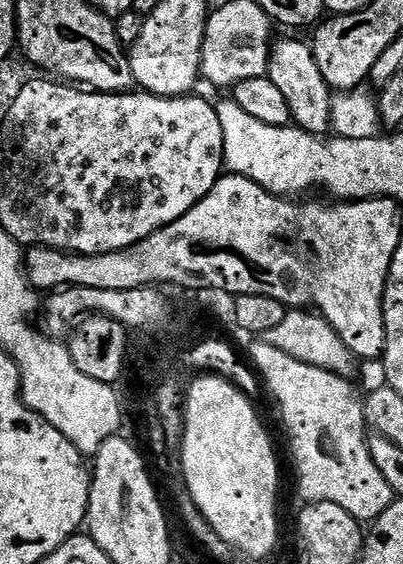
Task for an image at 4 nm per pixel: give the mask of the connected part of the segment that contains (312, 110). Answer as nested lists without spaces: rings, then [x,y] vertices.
[[[283,40],[274,45],[271,50],[271,60],[267,64],[267,76],[281,90],[281,98],[289,102],[291,119],[298,127],[305,129],[306,132],[312,132],[314,136],[326,137],[331,132],[331,97],[332,89],[328,88],[325,78],[321,78],[321,70],[315,61],[315,53],[312,45],[303,40]]]

